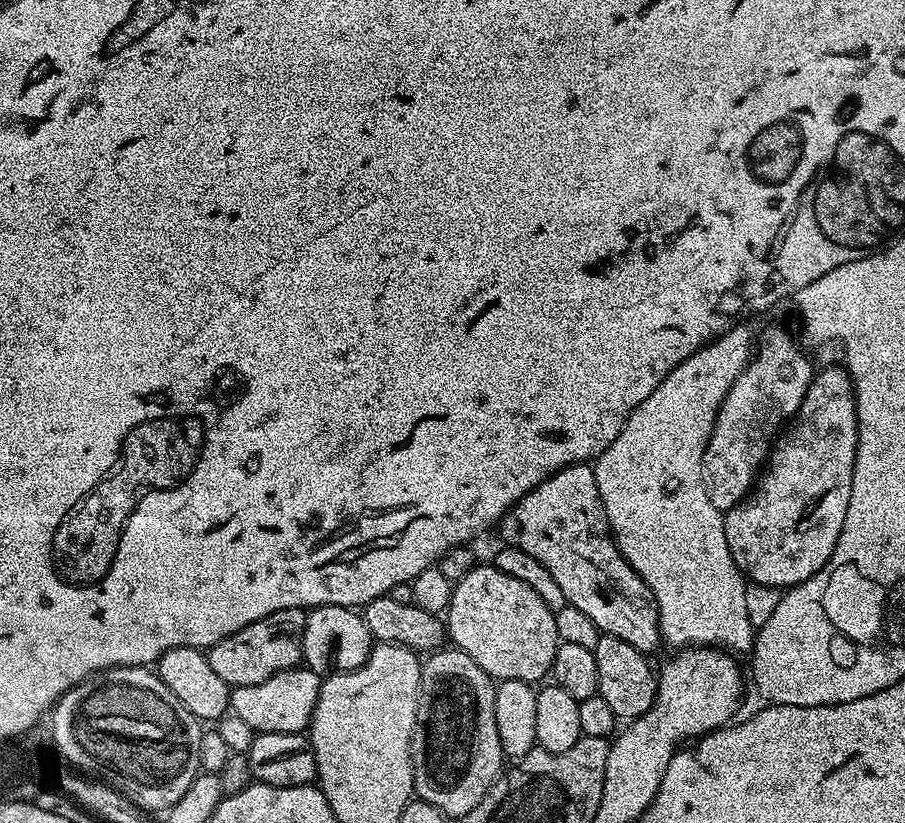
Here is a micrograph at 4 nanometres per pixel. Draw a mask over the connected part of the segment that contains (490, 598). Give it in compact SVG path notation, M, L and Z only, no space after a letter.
M475 566L455 581L446 613L446 636L493 681L537 682L552 670L558 638L556 613L518 578L502 574L495 566Z

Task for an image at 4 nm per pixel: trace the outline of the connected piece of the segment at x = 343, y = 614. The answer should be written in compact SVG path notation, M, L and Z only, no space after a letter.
M324 604L308 612L300 651L303 663L313 672L335 674L361 668L373 647L370 630L366 630L366 622L357 609Z

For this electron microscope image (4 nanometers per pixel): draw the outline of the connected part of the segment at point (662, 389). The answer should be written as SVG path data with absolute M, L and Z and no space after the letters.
M744 322L737 324L726 334L716 337L711 344L705 344L697 352L690 354L690 358L686 358L674 370L670 370L670 374L666 374L666 378L656 387L654 394L650 394L650 398L641 402L630 414L630 418L626 418L618 438L614 438L614 442L610 442L607 450L597 456L594 461L598 494L602 498L604 517L608 519L610 534L615 539L618 550L624 554L626 562L630 562L630 566L640 575L642 582L646 582L646 586L650 586L650 590L656 599L656 606L660 610L660 630L663 643L665 645L673 644L673 649L676 650L693 646L723 646L729 653L741 654L740 652L748 652L752 648L754 629L750 618L746 618L746 590L748 589L746 577L734 562L734 558L730 554L730 546L726 546L723 515L710 502L704 485L704 451L708 445L708 439L712 433L720 404L726 398L730 386L734 386L738 374L747 366L748 361L754 355L754 332L752 336L751 330L747 328L748 326Z

